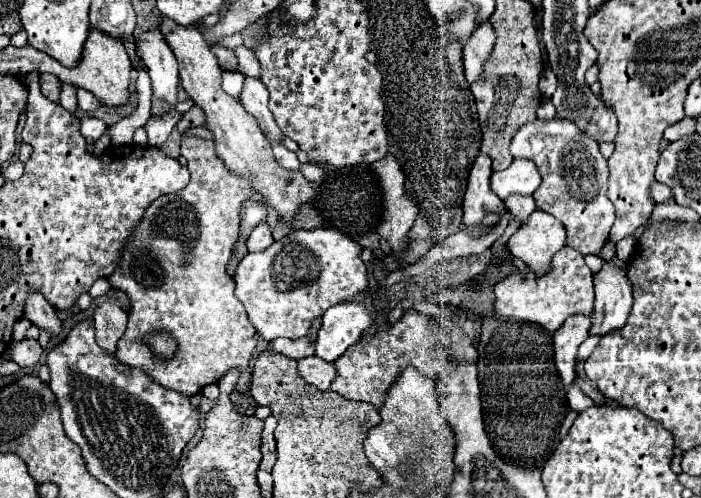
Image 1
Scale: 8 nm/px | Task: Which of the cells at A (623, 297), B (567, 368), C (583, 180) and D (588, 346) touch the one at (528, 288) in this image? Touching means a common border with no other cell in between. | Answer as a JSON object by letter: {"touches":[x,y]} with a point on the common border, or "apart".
{"A":{"touches":[593,295]},"B":{"touches":[570,317]},"C":{"touches":[574,248]},"D":"apart"}

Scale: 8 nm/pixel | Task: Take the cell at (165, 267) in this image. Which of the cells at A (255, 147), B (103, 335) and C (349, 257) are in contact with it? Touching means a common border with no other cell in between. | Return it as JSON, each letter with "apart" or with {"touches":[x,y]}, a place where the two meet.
{"A":{"touches":[224,162]},"B":{"touches":[122,333]},"C":{"touches":[243,305]}}

